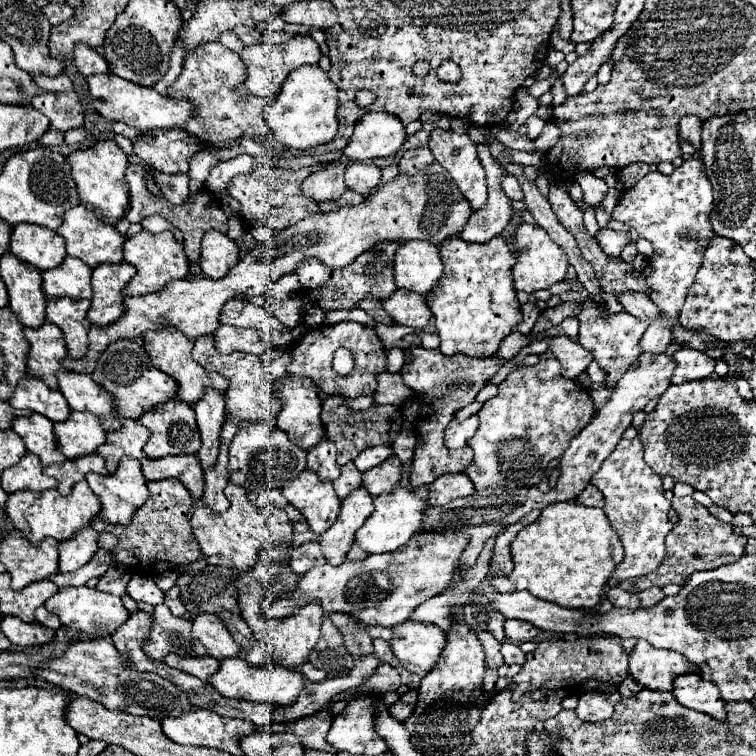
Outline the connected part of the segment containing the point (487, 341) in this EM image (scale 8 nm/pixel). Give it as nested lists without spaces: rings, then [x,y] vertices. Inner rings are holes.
[[[500,234],[486,244],[472,244],[460,236],[450,236],[438,250],[444,262],[444,274],[426,294],[426,302],[434,312],[440,352],[446,356],[466,354],[474,358],[490,358],[498,352],[500,342],[522,320],[510,276],[516,252],[512,252],[512,244]]]

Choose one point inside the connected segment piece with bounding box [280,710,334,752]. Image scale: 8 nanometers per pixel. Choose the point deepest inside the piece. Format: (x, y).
(312, 731)

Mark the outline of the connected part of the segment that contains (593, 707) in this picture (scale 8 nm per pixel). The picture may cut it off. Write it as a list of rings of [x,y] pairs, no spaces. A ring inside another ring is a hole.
[[[586,690],[578,698],[576,714],[578,714],[578,718],[582,718],[586,722],[602,722],[602,720],[610,718],[612,712],[614,712],[612,702],[606,700],[600,690]]]

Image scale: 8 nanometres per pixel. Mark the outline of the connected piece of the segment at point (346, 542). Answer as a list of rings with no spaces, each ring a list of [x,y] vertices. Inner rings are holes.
[[[358,488],[348,498],[342,500],[342,510],[338,520],[318,540],[326,562],[338,566],[346,560],[356,530],[368,520],[372,510],[374,510],[372,496],[368,494],[366,488]]]

